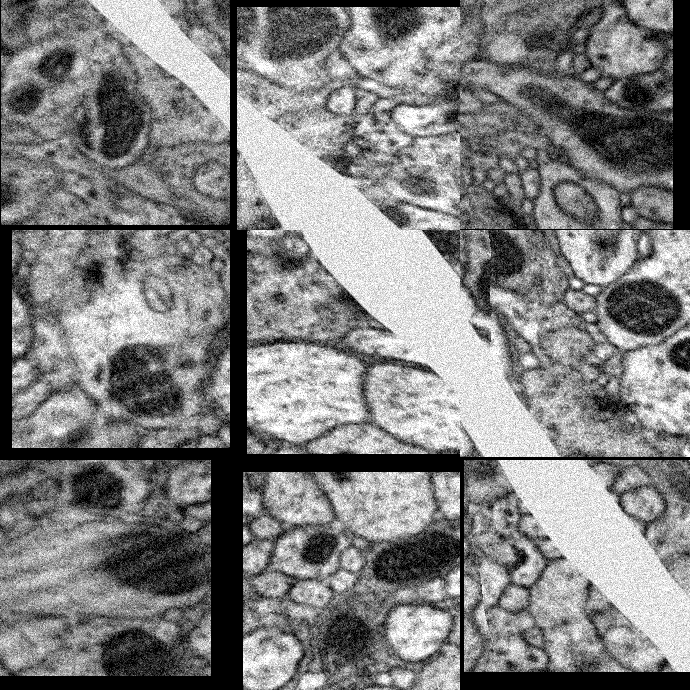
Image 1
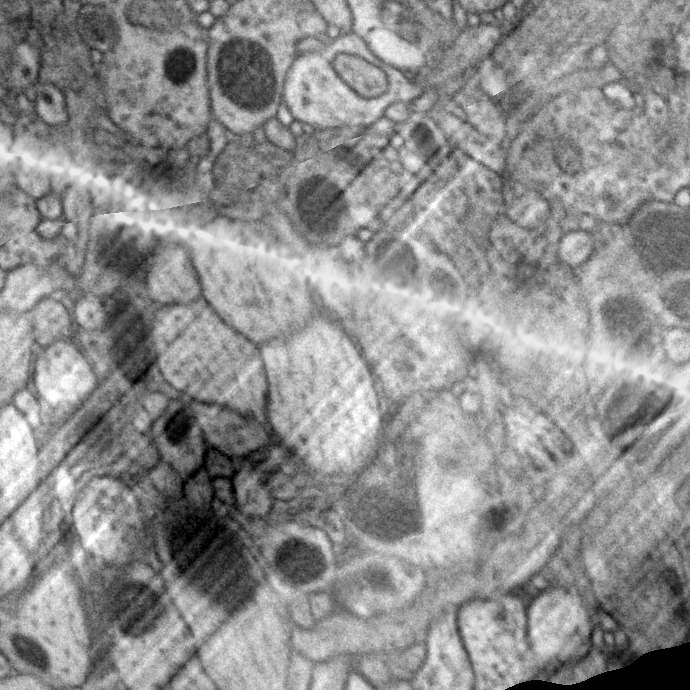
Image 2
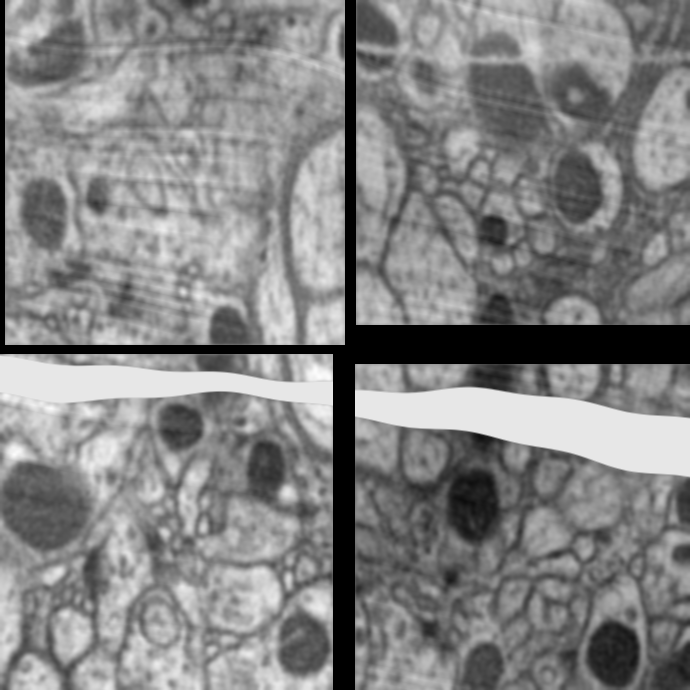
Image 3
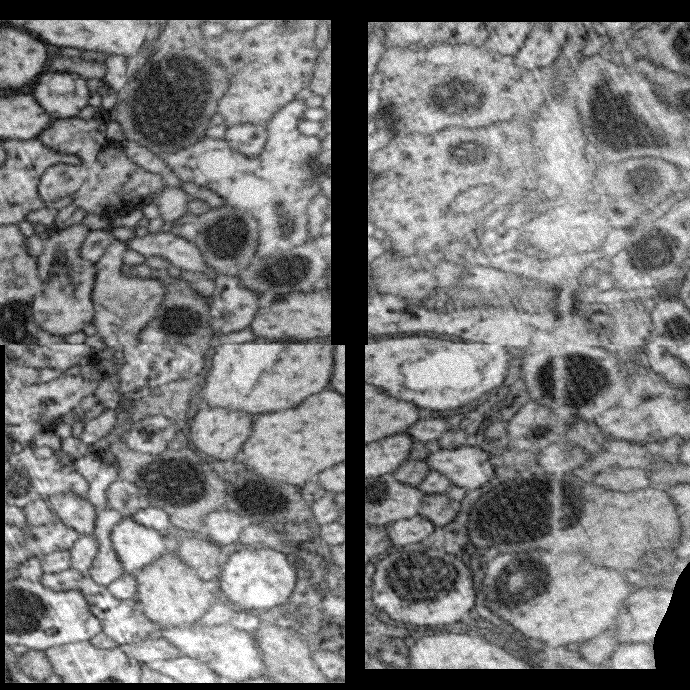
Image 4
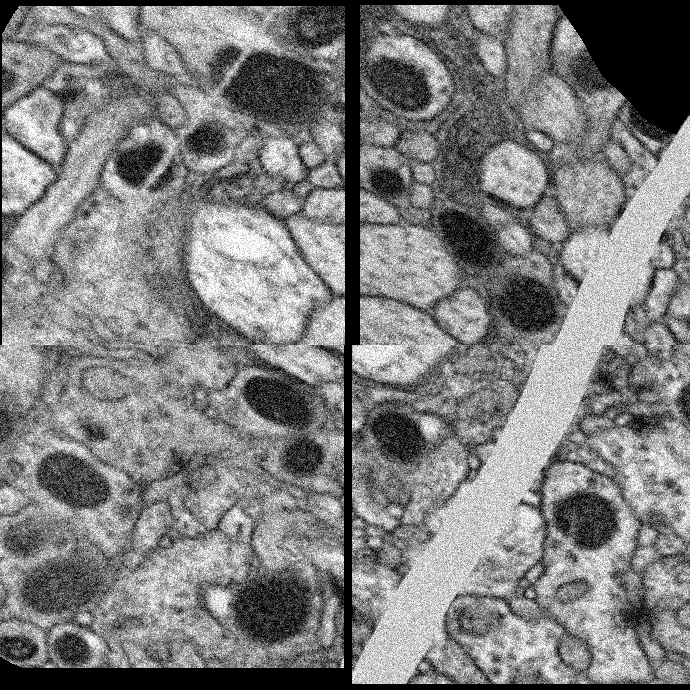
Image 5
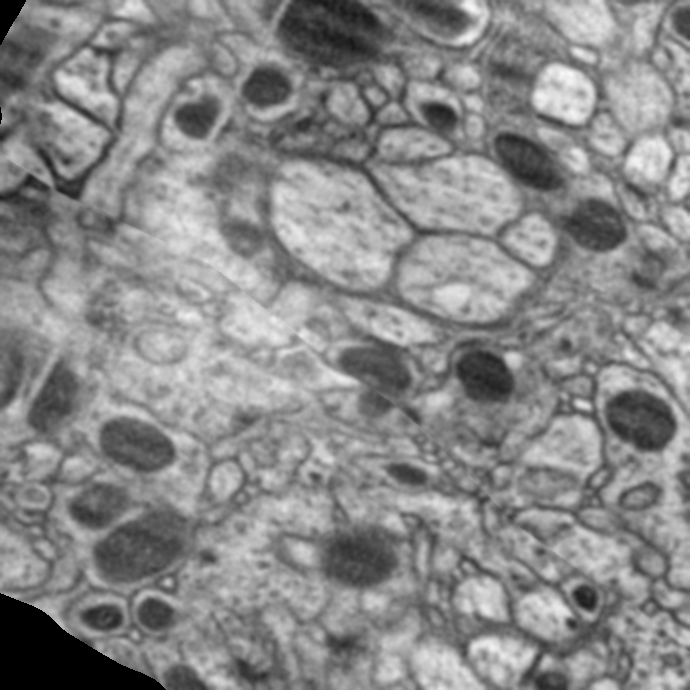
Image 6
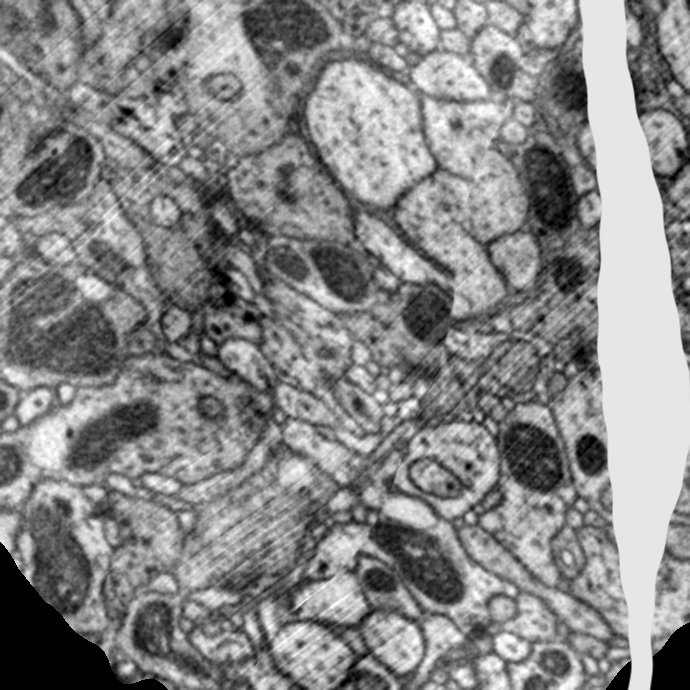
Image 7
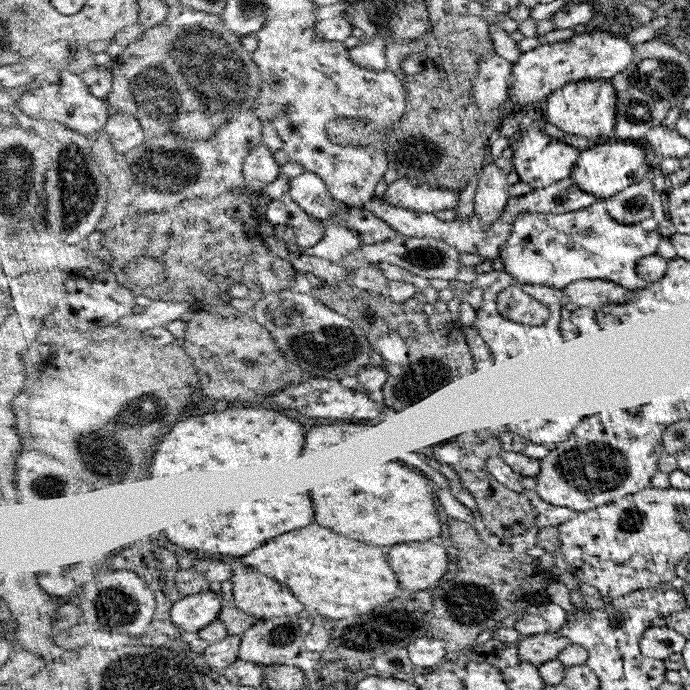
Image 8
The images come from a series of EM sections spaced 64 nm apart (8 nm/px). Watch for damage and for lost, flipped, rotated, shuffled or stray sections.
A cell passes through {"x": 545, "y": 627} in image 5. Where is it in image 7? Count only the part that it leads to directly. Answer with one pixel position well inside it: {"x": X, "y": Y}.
{"x": 410, "y": 535}

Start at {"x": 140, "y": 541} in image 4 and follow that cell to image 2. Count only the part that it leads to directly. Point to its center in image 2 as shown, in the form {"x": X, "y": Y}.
{"x": 24, "y": 283}

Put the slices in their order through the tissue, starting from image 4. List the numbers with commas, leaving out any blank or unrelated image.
4, 3, 5, 6, 8, 2, 7, 1

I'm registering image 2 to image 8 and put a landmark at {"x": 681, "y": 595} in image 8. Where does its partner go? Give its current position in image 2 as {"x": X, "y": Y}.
{"x": 84, "y": 60}

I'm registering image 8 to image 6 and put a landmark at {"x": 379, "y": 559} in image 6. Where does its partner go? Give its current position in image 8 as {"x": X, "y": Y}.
{"x": 433, "y": 164}

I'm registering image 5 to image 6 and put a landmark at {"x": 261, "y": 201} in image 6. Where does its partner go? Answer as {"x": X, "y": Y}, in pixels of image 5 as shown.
{"x": 184, "y": 249}

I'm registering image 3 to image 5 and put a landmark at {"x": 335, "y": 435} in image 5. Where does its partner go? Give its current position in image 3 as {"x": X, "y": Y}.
{"x": 219, "y": 438}

